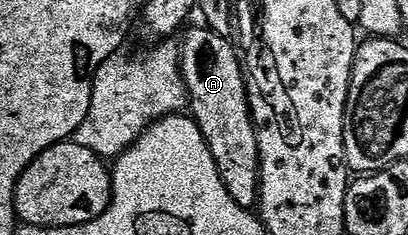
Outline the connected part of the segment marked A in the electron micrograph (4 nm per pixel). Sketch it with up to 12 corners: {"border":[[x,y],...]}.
{"border":[[190,27],[179,44],[189,108],[239,207],[261,163],[243,60]]}

